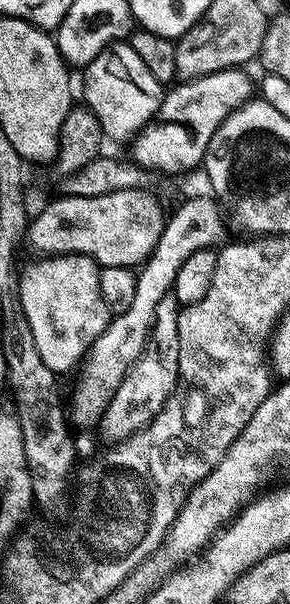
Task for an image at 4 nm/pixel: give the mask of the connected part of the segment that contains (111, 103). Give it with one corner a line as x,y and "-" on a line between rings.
127,42
109,44
88,63
82,74
84,74
83,103
92,111
94,118
98,118
105,137
109,141
122,140
128,135
131,137
159,113
160,102
163,100
166,91
165,85
160,84
158,78
154,78
154,74
150,74
150,70
146,70
142,58
138,58
138,54
134,54
134,50

